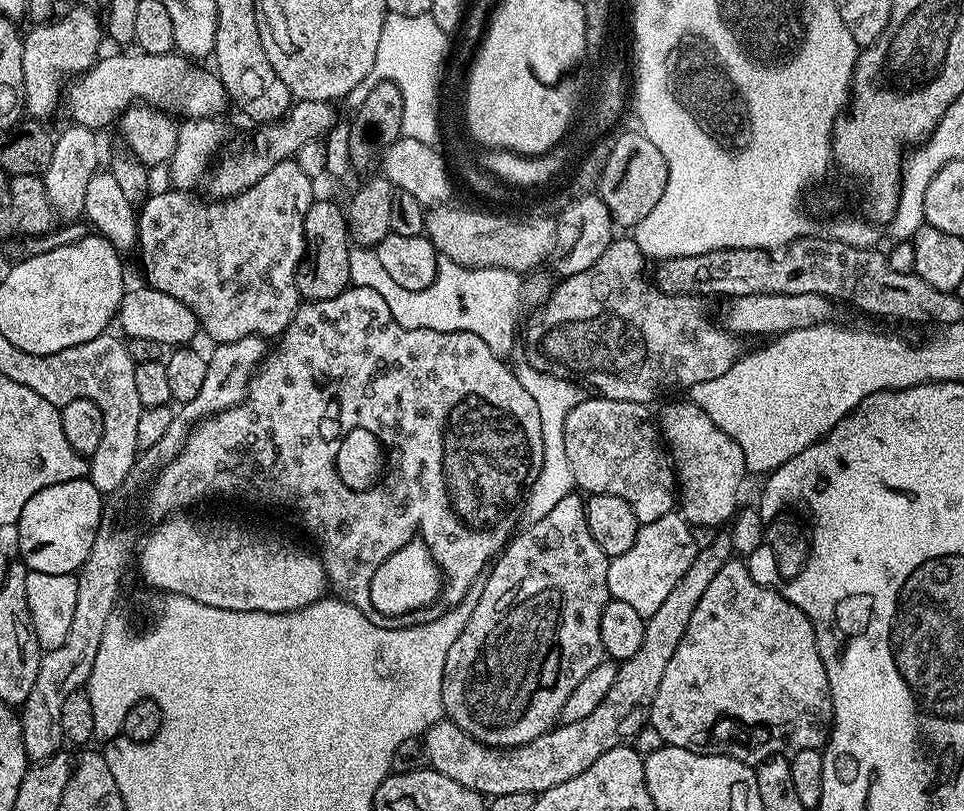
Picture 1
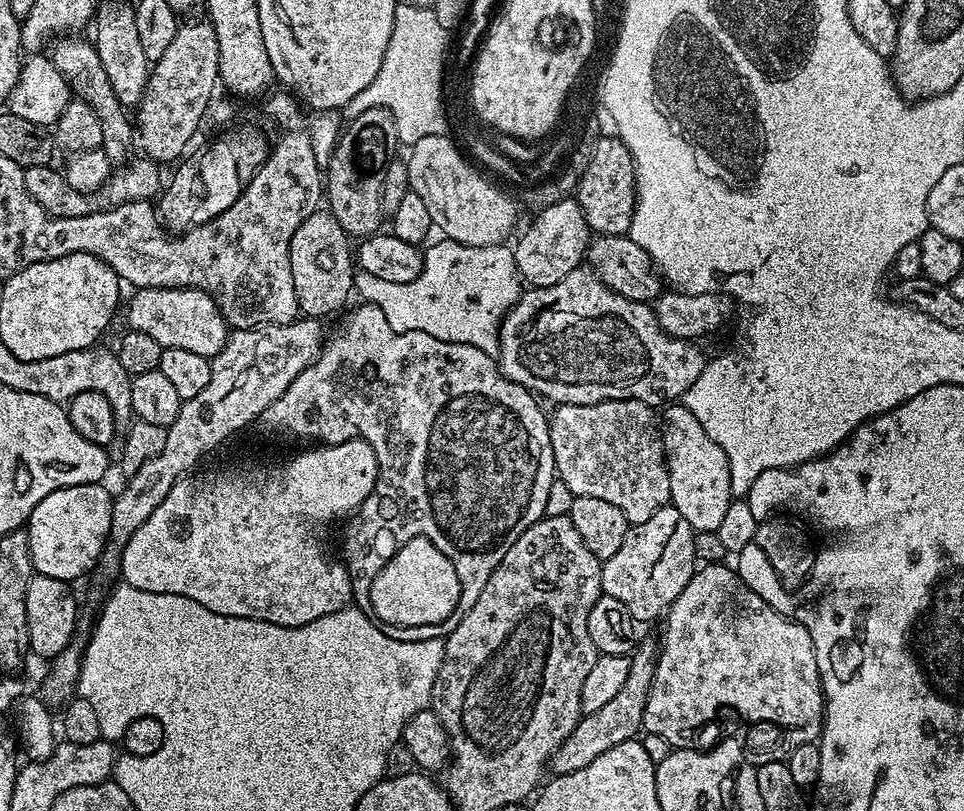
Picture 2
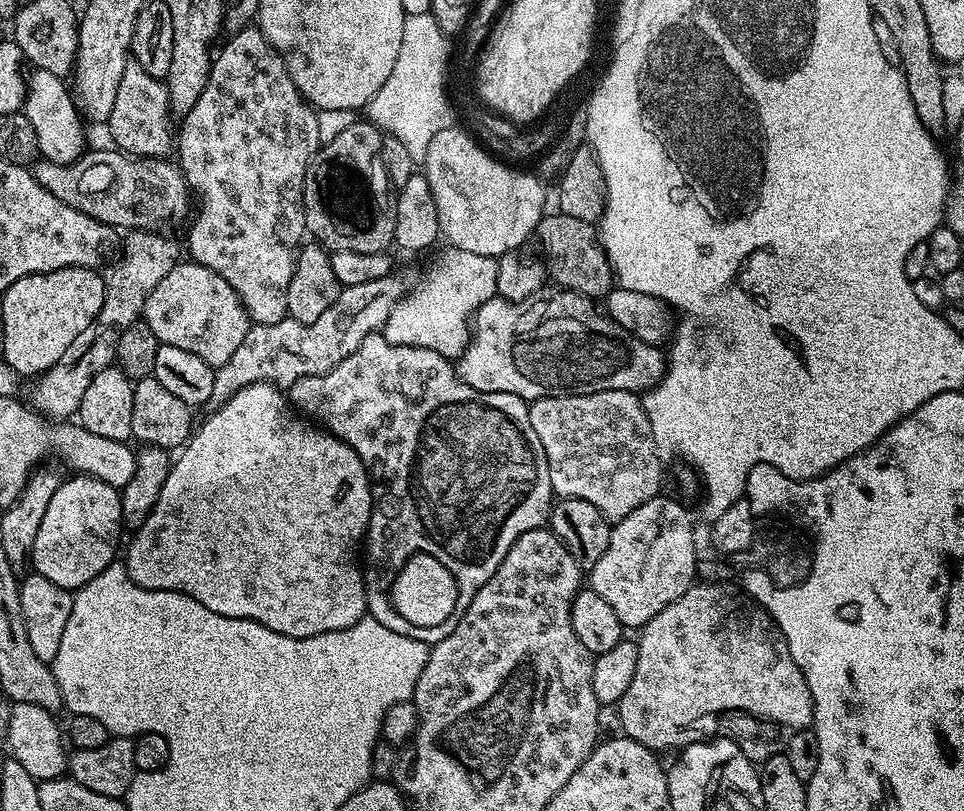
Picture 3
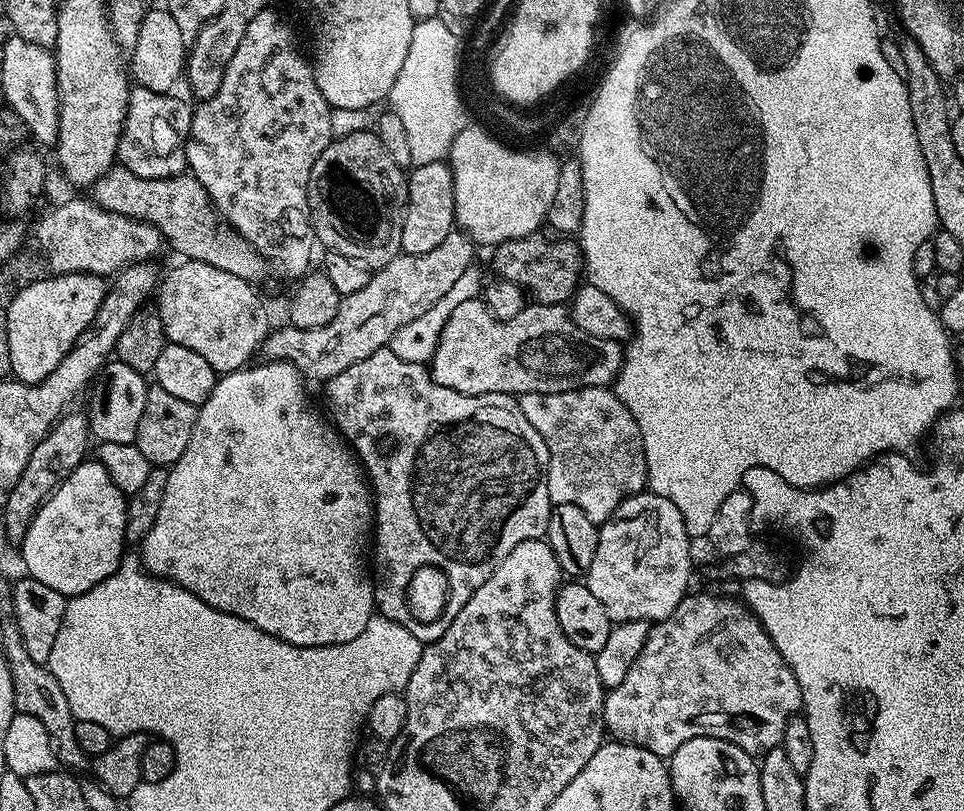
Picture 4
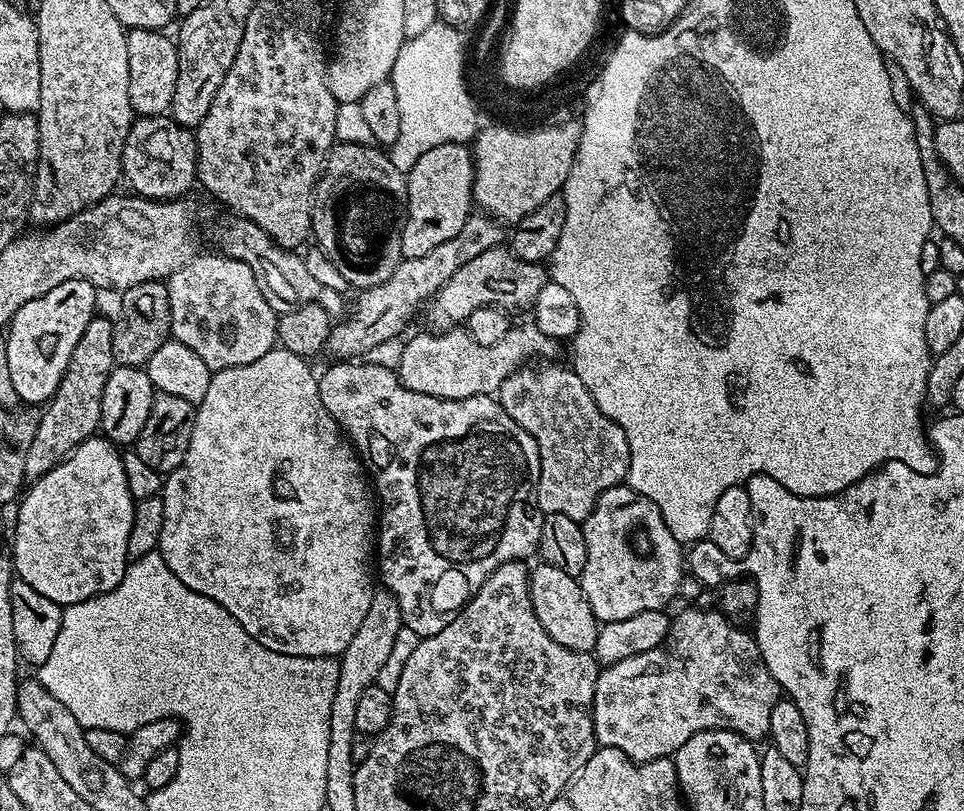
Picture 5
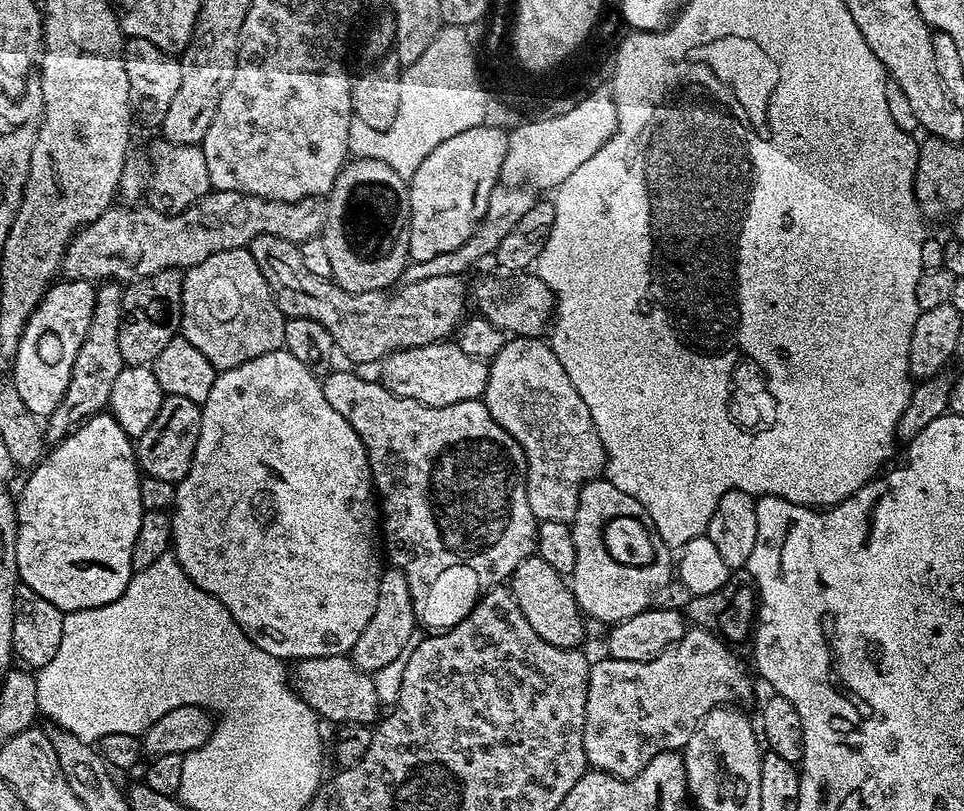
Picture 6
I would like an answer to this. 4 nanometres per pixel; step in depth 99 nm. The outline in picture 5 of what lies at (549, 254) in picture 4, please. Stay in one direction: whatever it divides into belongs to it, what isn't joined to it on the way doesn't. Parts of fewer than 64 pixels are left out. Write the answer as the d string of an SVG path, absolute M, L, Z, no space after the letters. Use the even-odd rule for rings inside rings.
M508 246L488 249L467 262L446 284L428 300L428 324L432 330L447 330L463 325L470 314L479 308L491 308L497 303L496 292L517 300L522 307L531 309L550 276L539 263L519 260Z

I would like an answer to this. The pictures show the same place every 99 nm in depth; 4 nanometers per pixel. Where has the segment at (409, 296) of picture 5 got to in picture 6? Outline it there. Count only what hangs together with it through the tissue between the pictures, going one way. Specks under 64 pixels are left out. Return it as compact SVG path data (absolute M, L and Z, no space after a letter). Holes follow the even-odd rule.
M499 184L491 192L492 201L488 203L488 212L480 220L480 224L475 228L470 238L454 251L447 251L445 254L438 254L435 258L409 263L404 270L403 281L413 283L425 281L426 278L463 275L467 269L484 256L493 255L498 246L502 244L502 239L510 234L510 230L517 225L519 219L530 210L537 202L537 193L528 186Z

